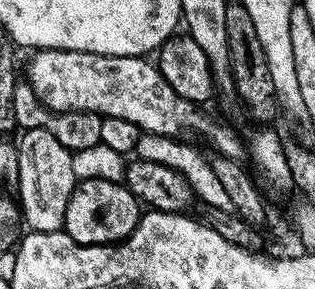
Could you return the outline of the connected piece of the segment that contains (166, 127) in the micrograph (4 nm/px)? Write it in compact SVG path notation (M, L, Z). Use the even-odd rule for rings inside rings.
M43 48L35 51L26 68L25 79L32 86L34 95L52 112L95 112L100 117L124 118L132 122L143 133L165 138L194 138L190 136L206 136L206 140L219 156L235 162L247 155L248 148L238 137L238 132L230 124L222 120L213 120L199 105L188 102L168 86L164 74L160 74L157 63L140 56L113 56L112 54L92 54L76 50L60 50L59 48Z

